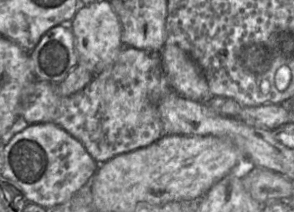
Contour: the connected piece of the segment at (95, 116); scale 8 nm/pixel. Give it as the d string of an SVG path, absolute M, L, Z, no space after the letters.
M124 46L113 64L80 91L61 96L58 83L33 80L22 91L19 118L26 123L53 123L78 139L90 156L102 164L113 157L149 146L165 136L157 101L170 88L161 53Z

